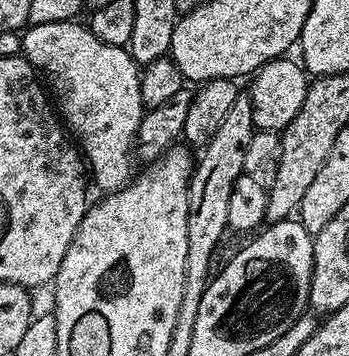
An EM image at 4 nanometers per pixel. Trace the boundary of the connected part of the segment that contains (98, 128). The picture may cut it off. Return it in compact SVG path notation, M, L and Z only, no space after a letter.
M70 20L48 22L38 26L30 25L20 35L20 38L22 37L20 53L31 63L34 71L41 73L42 70L45 73L44 81L51 91L52 101L55 103L68 133L75 139L76 145L87 163L87 170L92 181L93 178L97 181L101 192L112 192L128 186L135 174L133 158L129 155L129 149L134 149L137 129L143 113L141 70L136 60L129 55L126 47L107 44L103 40L99 40L99 36L95 36L88 25L81 23L80 26L79 23L80 21Z

